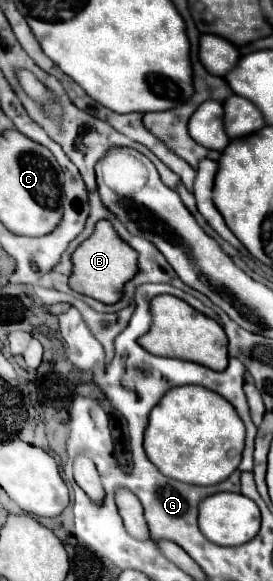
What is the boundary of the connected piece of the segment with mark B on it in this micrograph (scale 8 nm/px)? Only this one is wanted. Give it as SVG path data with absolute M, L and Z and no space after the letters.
M100 220L96 224L94 234L76 248L72 262L74 262L74 272L70 276L70 288L78 294L92 296L104 304L116 304L124 294L126 282L138 274L136 250L118 236L112 222L108 220Z

